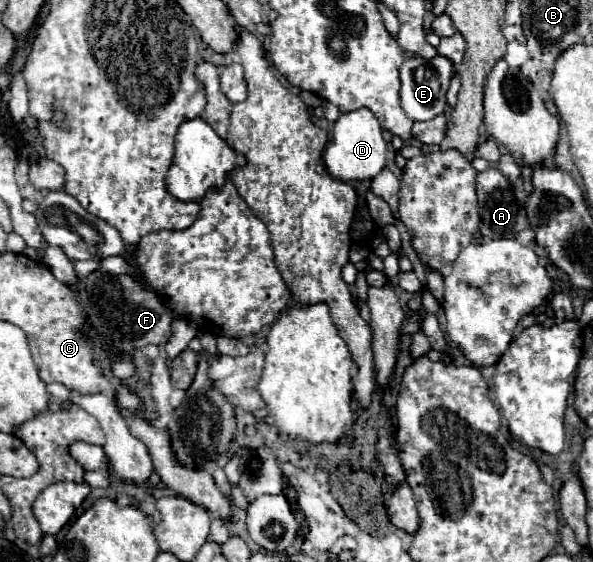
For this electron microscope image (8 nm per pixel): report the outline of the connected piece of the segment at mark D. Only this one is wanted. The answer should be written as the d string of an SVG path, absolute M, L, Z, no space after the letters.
M366 107L342 113L334 123L332 139L322 155L328 173L340 181L356 181L356 179L372 179L386 167L386 141L382 139L380 121Z

